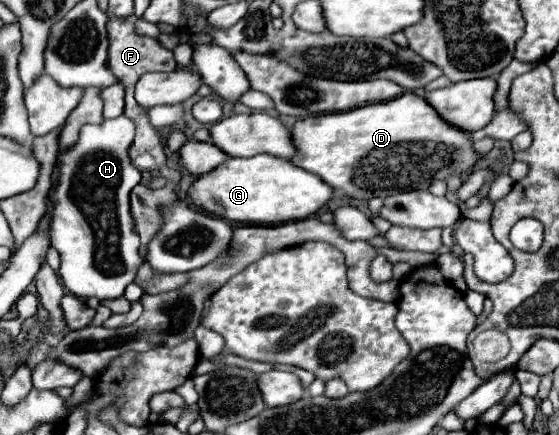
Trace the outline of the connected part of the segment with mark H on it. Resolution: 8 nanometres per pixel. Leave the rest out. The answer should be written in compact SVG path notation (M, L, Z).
M119 116L113 120L103 120L101 124L93 126L87 124L81 128L77 144L59 154L59 170L61 178L53 192L53 222L51 222L51 246L57 248L61 254L61 268L59 276L63 286L71 294L91 294L97 300L115 300L121 298L125 288L135 280L135 272L143 262L139 254L139 234L135 232L135 220L129 210L129 192L133 186L141 182L141 172L131 166L129 160L129 146L133 144L135 124L127 116Z

